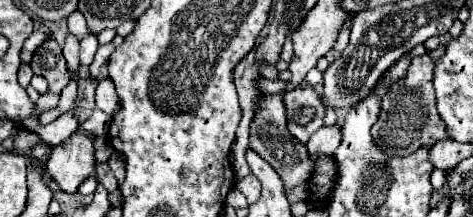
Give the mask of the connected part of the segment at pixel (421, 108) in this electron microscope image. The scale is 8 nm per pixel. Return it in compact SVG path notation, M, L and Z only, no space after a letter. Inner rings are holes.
M428 55L412 59L408 73L404 75L404 81L392 85L392 89L388 89L388 93L382 97L380 119L376 121L376 125L372 125L372 137L388 157L392 155L406 157L408 153L414 153L422 145L432 147L436 141L448 139L446 125L436 111L432 71L434 71L434 61Z

